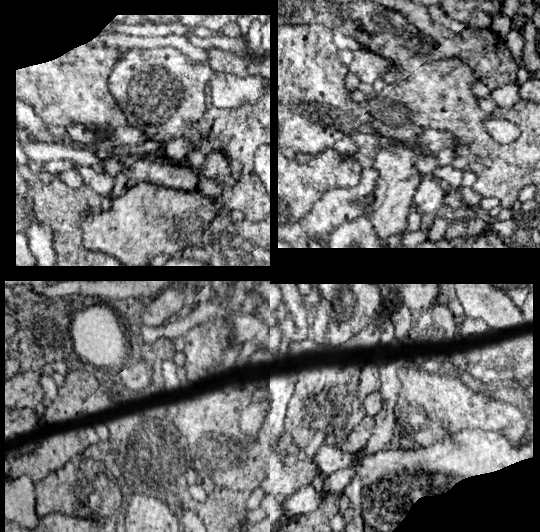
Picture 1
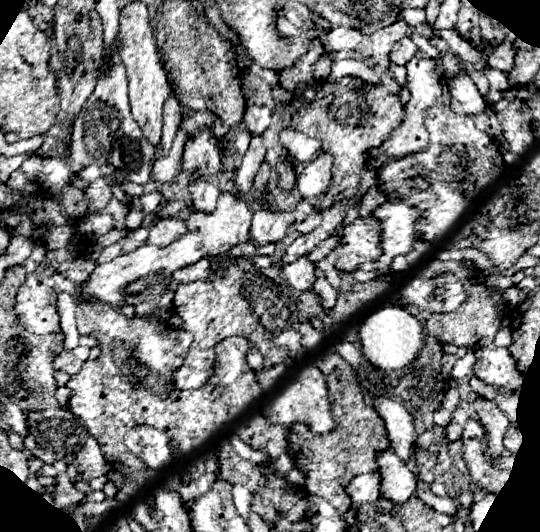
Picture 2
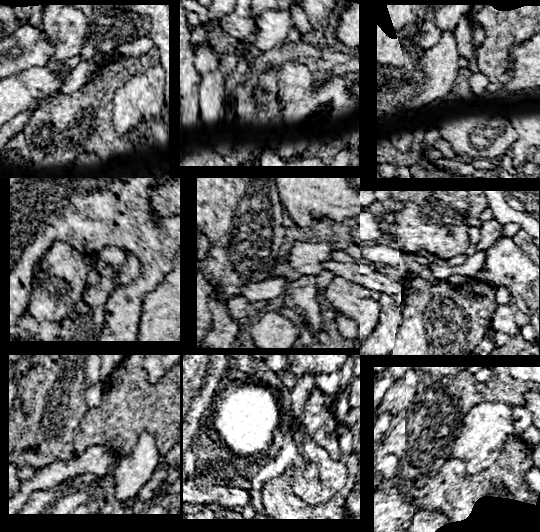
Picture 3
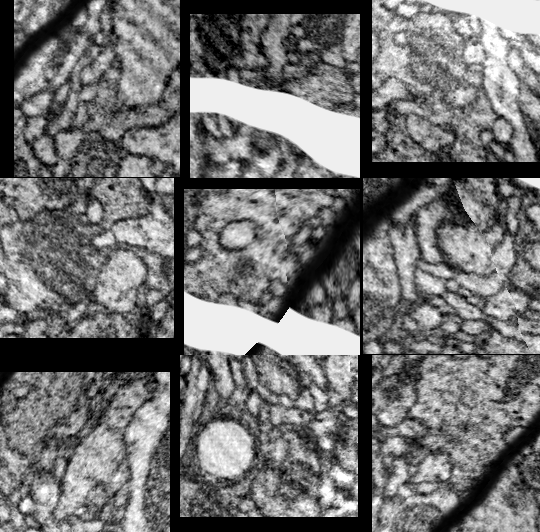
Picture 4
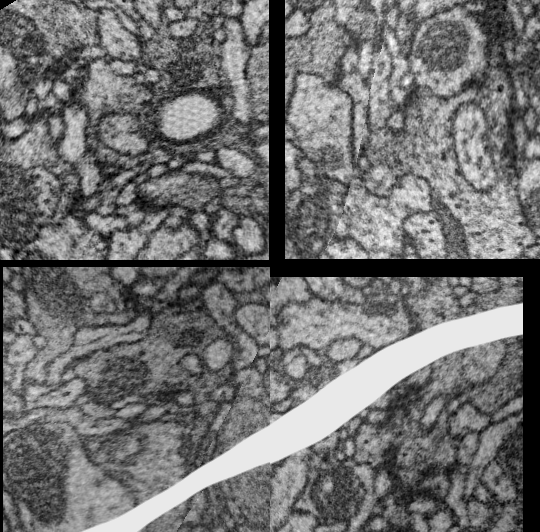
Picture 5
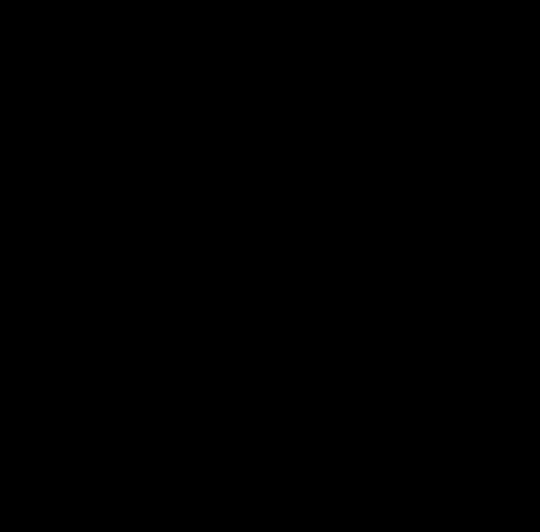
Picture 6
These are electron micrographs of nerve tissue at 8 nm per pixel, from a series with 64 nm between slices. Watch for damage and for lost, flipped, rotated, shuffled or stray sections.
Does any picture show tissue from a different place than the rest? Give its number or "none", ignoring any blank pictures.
none

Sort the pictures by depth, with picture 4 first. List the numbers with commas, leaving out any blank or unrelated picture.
4, 1, 5, 2, 3

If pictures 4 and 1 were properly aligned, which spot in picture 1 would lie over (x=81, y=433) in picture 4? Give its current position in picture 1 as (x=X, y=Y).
(x=469, y=381)

